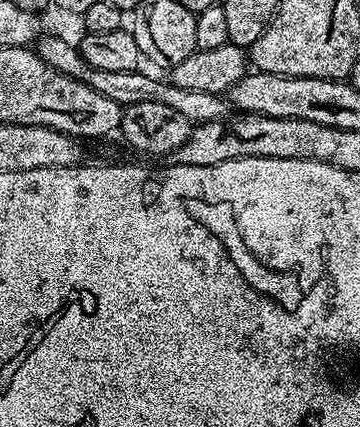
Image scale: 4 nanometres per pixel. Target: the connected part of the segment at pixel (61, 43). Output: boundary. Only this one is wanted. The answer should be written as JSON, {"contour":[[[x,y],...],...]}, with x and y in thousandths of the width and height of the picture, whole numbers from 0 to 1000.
{"contour":[[[125,80],[106,101],[106,124],[117,133],[117,143],[128,143],[128,152],[139,152],[194,180],[225,185],[239,199],[272,208],[272,218],[294,218],[294,227],[306,227],[306,237],[328,237],[336,253],[383,246],[394,237],[439,237],[472,255],[486,255],[492,265],[506,265],[506,274],[525,279],[536,293],[617,279],[636,267],[639,251],[622,222],[561,218],[542,208],[494,208],[494,199],[483,199],[475,190],[456,187],[453,194],[450,187],[408,176],[408,164],[400,162],[350,171],[317,171],[308,162],[275,166],[225,133],[222,112],[208,98],[186,101],[167,82],[131,82]]]}

